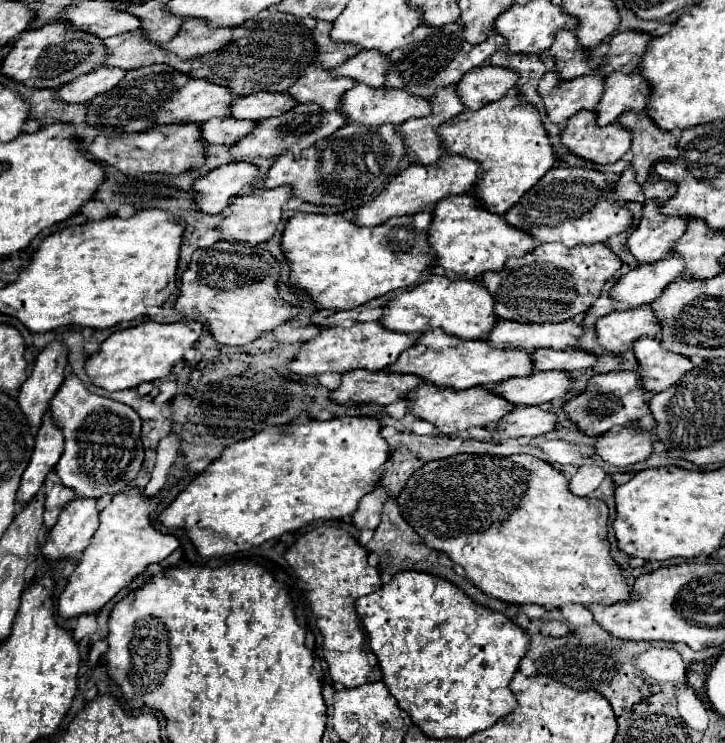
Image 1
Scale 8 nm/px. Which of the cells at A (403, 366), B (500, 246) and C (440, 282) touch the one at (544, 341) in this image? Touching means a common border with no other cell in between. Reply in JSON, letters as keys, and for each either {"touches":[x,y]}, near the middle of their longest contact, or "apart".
{"A":{"touches":[505,349]},"B":"apart","C":{"touches":[490,329]}}

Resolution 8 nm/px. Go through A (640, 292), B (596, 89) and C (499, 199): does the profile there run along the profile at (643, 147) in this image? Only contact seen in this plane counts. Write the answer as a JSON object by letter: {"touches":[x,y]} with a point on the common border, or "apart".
{"A":"apart","B":"apart","C":"apart"}

